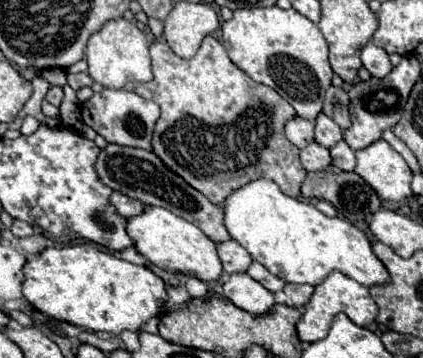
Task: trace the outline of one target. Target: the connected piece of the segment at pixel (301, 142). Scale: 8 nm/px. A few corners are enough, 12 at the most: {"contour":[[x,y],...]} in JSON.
{"contour":[[293,118],[285,126],[285,136],[305,148],[313,142],[315,124]]}

